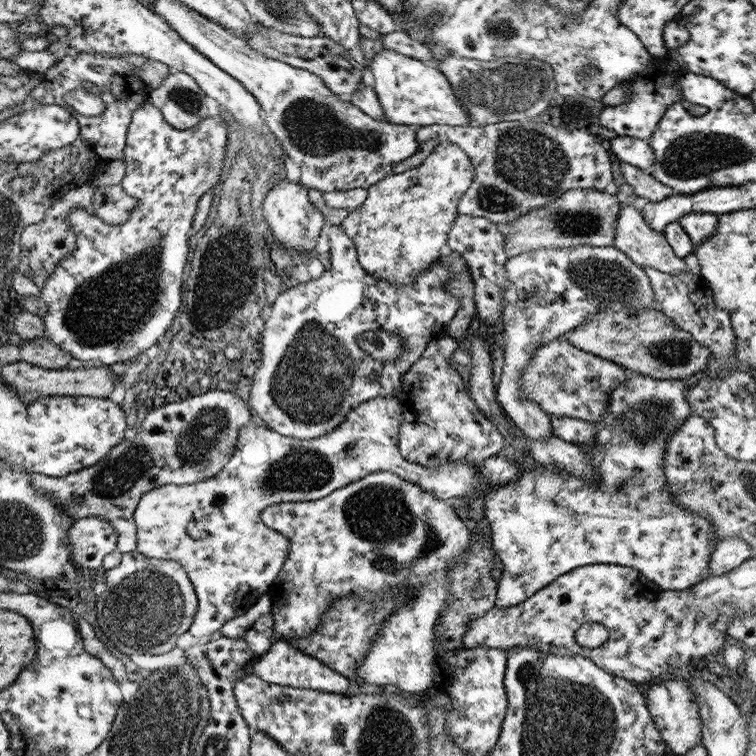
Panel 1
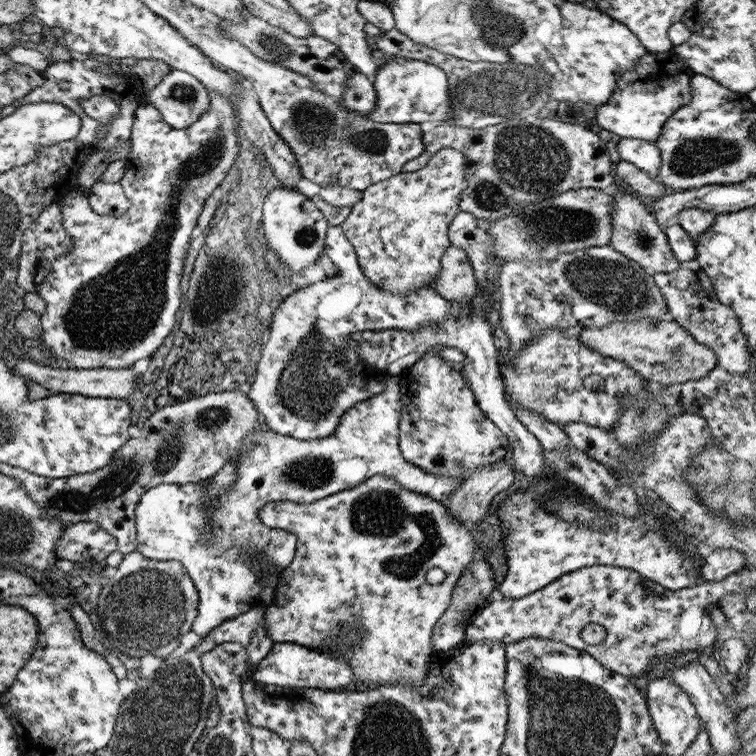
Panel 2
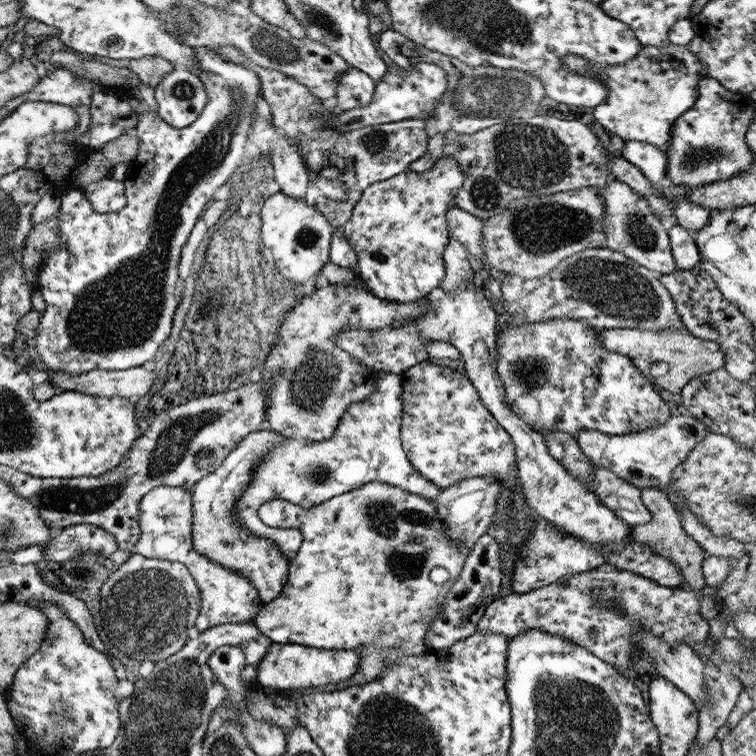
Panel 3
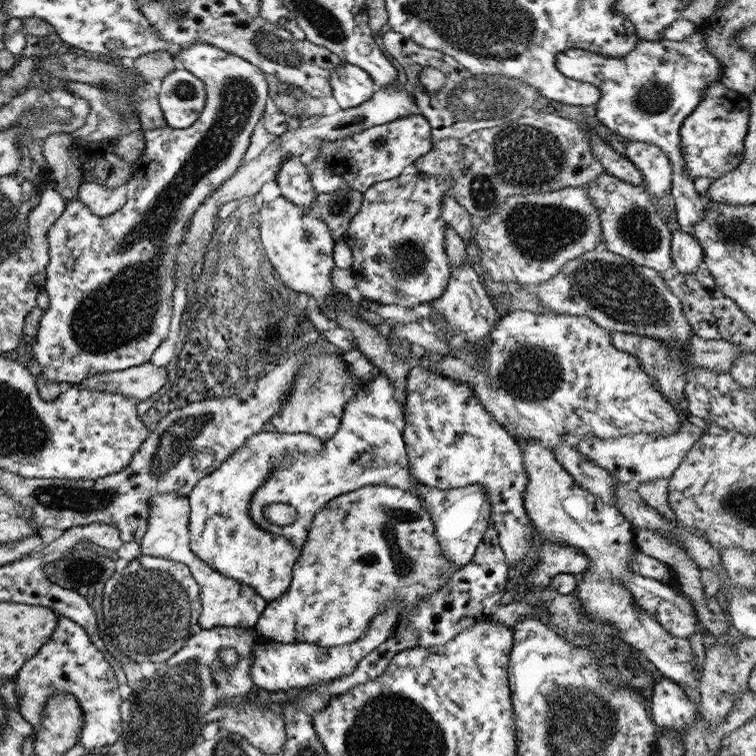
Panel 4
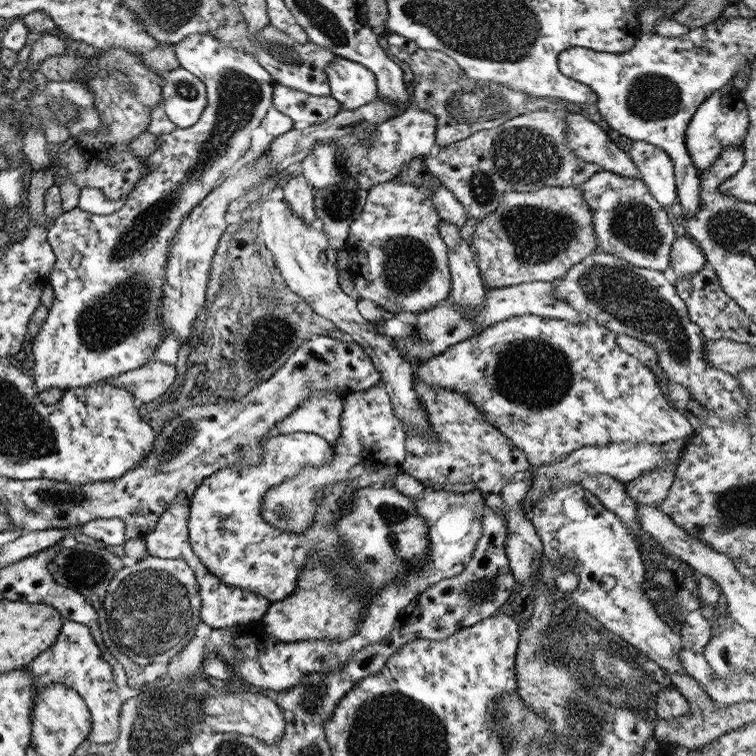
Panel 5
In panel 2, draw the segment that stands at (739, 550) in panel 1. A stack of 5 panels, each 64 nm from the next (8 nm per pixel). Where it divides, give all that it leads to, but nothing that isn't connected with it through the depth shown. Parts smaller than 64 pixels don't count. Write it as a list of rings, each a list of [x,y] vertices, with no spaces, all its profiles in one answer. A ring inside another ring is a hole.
[[[717,548],[705,553],[701,564],[701,577],[705,582],[719,582],[736,572],[743,564],[743,554],[731,548]]]

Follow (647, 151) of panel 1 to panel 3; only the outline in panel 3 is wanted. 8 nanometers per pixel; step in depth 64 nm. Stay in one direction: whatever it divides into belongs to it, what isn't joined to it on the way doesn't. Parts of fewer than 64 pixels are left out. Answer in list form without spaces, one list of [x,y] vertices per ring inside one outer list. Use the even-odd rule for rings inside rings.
[[[635,140],[624,141],[619,152],[621,158],[640,170],[649,185],[657,186],[666,178],[666,154],[655,146]]]

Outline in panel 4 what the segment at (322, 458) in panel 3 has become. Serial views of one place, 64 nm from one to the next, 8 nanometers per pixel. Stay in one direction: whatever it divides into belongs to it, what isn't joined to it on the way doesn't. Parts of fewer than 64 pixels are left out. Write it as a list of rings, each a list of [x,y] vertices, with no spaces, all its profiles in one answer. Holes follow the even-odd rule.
[[[378,372],[370,383],[357,389],[355,397],[343,405],[339,423],[339,429],[335,435],[329,440],[321,442],[321,450],[317,450],[317,454],[299,454],[297,458],[291,458],[289,464],[285,464],[285,462],[281,466],[277,464],[277,468],[271,470],[269,478],[263,480],[263,484],[253,492],[251,500],[247,502],[247,515],[251,515],[251,519],[258,523],[263,530],[281,535],[281,537],[289,539],[293,545],[302,545],[307,536],[307,528],[311,526],[311,518],[313,518],[315,510],[321,509],[327,500],[331,500],[339,494],[375,484],[395,487],[405,492],[415,492],[415,487],[421,482],[415,480],[411,476],[411,472],[407,470],[406,452],[401,438],[405,427],[403,410],[401,404],[395,400],[395,386],[391,384],[391,380],[385,378],[385,374]],[[275,502],[283,502],[283,504],[295,508],[295,521],[293,523],[275,525],[263,517],[263,508],[275,504]]]

